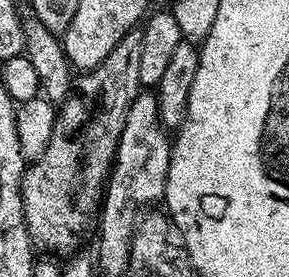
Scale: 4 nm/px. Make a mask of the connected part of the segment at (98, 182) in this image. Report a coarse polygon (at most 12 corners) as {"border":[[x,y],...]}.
{"border":[[142,27],[84,71],[21,182],[40,253],[99,223]]}

